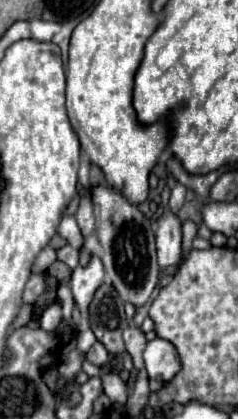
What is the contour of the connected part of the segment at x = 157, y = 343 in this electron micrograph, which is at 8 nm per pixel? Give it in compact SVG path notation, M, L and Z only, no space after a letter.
M155 338L147 342L143 358L145 358L145 368L151 380L169 382L181 368L175 346L163 338Z

